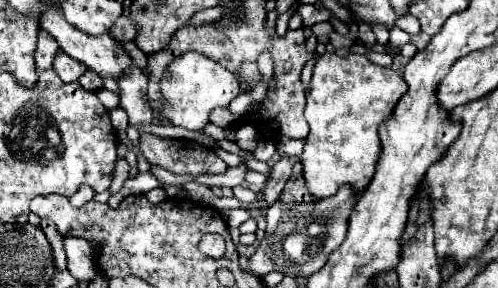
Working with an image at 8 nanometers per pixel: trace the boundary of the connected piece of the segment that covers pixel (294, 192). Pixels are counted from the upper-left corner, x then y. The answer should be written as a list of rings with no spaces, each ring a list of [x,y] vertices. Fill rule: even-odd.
[[[297,163],[293,167],[291,177],[285,183],[285,189],[279,197],[285,203],[301,203],[301,201],[311,201],[311,195],[307,193],[307,185],[305,185],[305,177],[303,177],[303,165]]]

